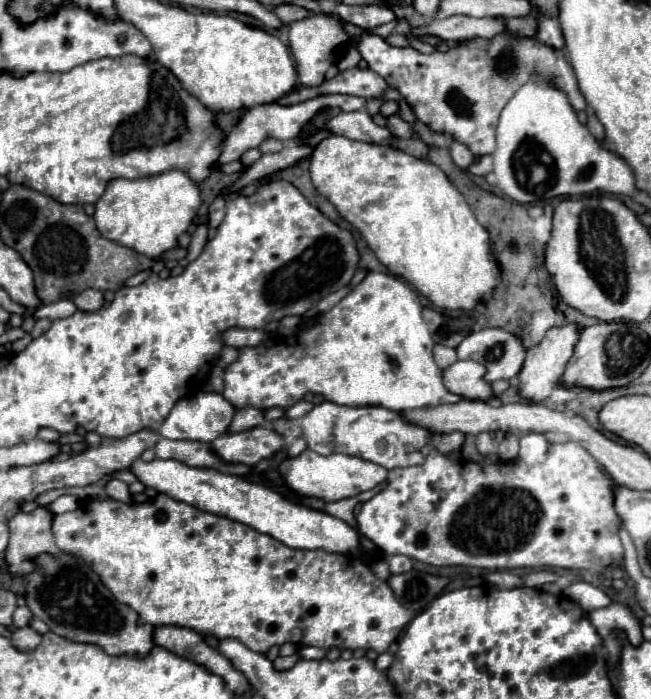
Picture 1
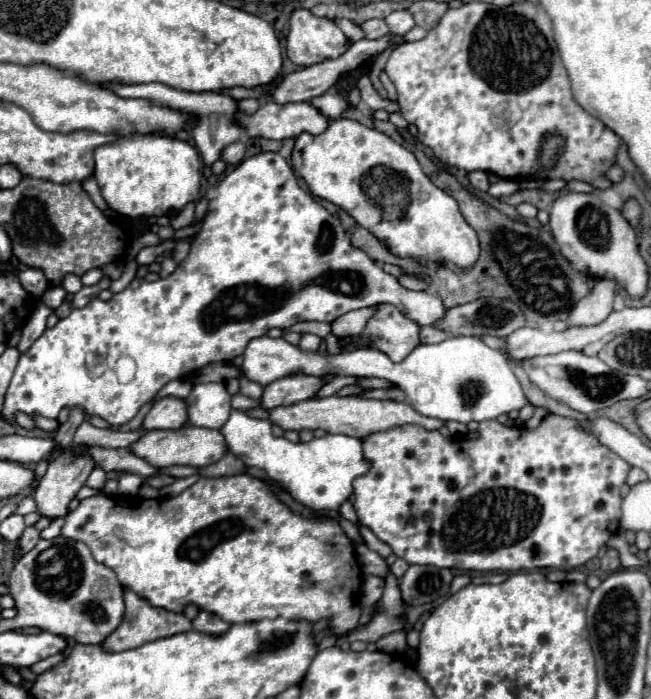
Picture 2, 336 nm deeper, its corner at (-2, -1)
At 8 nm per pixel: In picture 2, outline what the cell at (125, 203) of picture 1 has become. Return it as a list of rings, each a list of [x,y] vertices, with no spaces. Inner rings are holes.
[[[128,135],[116,143],[106,143],[94,151],[94,177],[108,207],[132,219],[150,219],[176,213],[198,199],[200,155],[176,137],[168,135]]]

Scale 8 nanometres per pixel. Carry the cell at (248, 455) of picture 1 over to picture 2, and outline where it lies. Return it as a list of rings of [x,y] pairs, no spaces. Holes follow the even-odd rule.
[[[184,425],[176,431],[148,431],[140,437],[138,443],[130,447],[138,457],[146,459],[150,465],[162,469],[170,465],[192,465],[192,467],[206,467],[220,461],[228,451],[224,451],[224,435],[216,429],[192,427]]]

